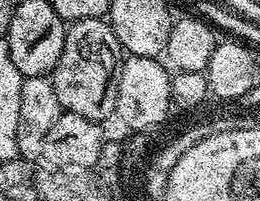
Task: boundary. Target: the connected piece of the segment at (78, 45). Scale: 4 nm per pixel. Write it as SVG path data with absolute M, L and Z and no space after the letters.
M89 18L69 23L64 36L64 52L60 52L60 60L52 71L56 100L60 100L63 111L76 116L84 116L99 124L105 123L105 118L113 119L118 99L118 71L123 61L122 45L116 40L116 32L112 32L110 23L106 18Z

